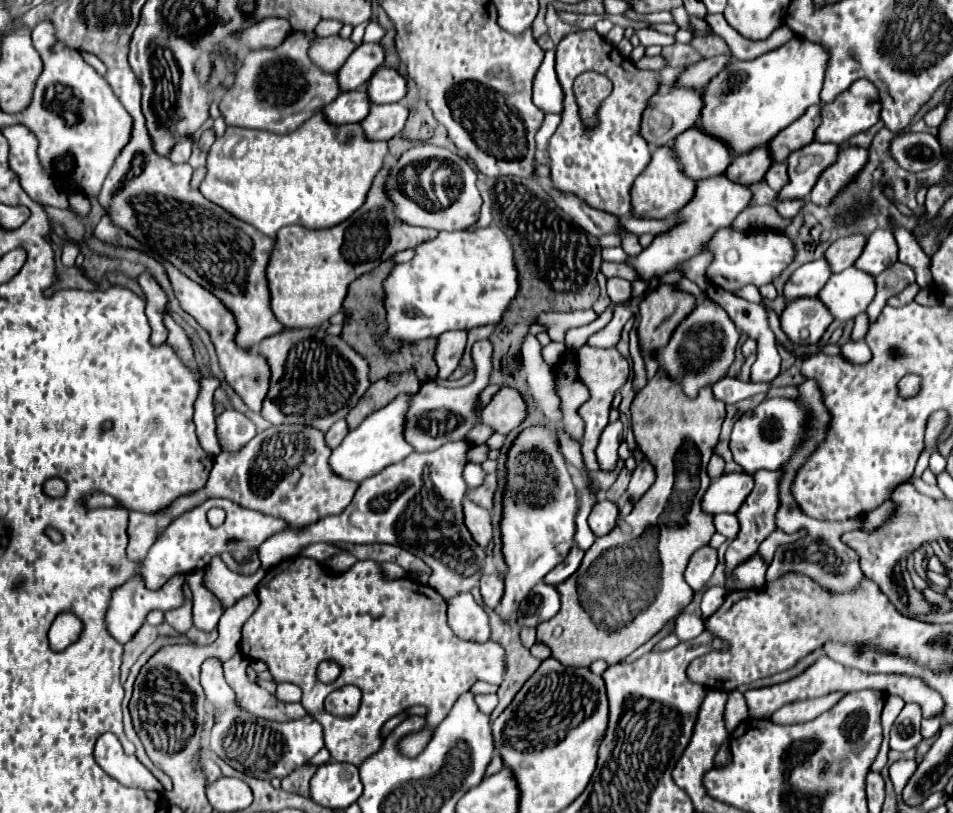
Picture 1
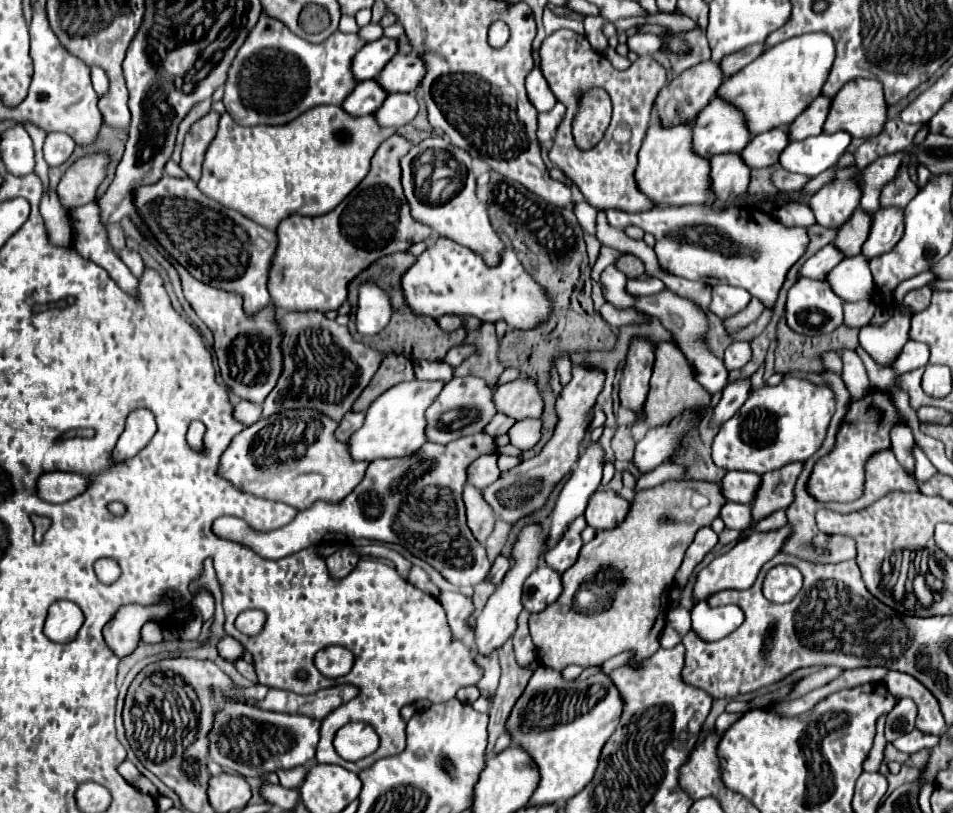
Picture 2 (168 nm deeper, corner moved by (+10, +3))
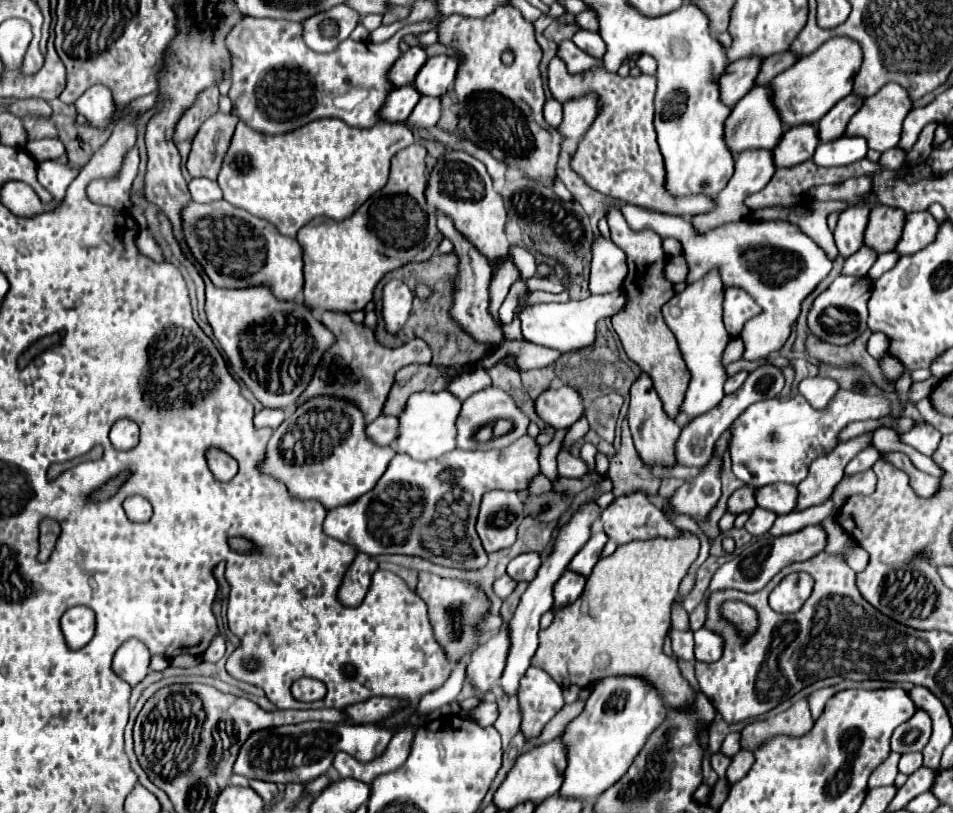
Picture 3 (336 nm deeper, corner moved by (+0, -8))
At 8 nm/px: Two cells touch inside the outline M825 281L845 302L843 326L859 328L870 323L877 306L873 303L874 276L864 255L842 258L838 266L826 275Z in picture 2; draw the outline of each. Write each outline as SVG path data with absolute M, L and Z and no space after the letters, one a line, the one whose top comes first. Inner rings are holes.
M861 254L842 258L838 266L826 275L825 281L844 302L873 300L875 295L874 276L871 274L869 260Z
M873 300L845 302L843 305L843 326L859 328L868 325L876 313L877 306Z

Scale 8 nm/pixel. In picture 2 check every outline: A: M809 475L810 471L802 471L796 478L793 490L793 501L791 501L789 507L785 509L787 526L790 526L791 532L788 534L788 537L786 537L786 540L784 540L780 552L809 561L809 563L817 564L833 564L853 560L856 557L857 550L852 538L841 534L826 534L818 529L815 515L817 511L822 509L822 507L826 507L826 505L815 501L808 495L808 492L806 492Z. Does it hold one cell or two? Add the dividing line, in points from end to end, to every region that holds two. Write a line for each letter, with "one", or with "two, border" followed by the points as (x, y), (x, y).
A: one

